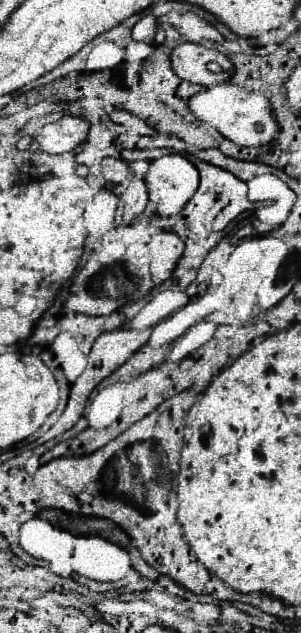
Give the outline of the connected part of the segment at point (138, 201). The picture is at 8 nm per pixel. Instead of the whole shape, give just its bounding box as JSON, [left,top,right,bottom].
[121,178,149,222]

